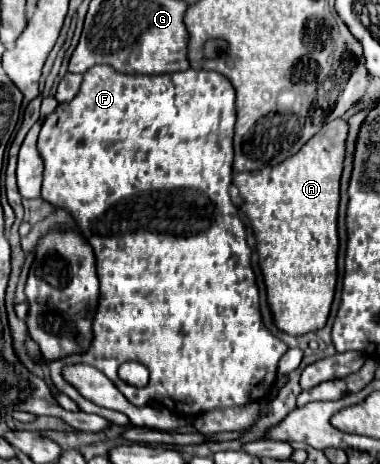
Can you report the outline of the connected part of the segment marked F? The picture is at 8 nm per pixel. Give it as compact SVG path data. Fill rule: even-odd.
M107 65L91 67L83 75L83 83L81 83L81 89L75 95L75 99L69 103L59 103L55 113L51 113L43 121L39 141L37 141L37 149L39 149L39 155L43 159L41 197L47 203L65 207L73 215L79 231L83 233L83 237L89 241L89 245L95 251L100 291L99 299L97 299L97 311L93 317L93 343L91 343L89 351L79 353L79 355L69 355L67 359L59 359L59 361L45 361L45 357L41 355L41 349L37 347L37 343L33 339L25 341L25 349L35 363L47 363L47 367L51 371L53 385L61 393L69 395L79 405L79 411L101 415L115 425L125 425L121 413L103 409L95 403L89 403L67 381L63 381L61 367L69 365L69 363L87 363L87 365L97 367L101 373L105 373L115 383L115 387L127 397L127 401L137 405L137 407L143 407L155 399L161 405L165 405L169 411L173 411L175 415L183 415L183 417L201 415L201 413L207 413L211 409L237 407L237 405L261 401L273 389L273 385L277 381L277 363L279 363L281 355L287 351L287 345L263 329L261 315L259 315L259 291L257 291L255 275L253 275L253 269L249 263L251 249L245 241L245 225L237 215L237 207L229 199L231 173L233 173L231 171L231 165L233 165L233 125L235 125L235 91L233 91L231 83L215 71L187 69L183 73L165 73L165 75L149 77L149 75L123 75L123 73L113 71ZM127 361L137 361L149 369L149 373L151 373L149 387L137 389L137 387L131 387L127 383L121 383L117 369L121 363L127 363Z

